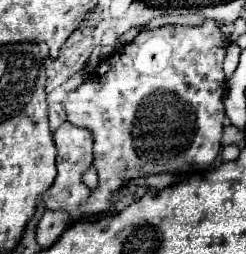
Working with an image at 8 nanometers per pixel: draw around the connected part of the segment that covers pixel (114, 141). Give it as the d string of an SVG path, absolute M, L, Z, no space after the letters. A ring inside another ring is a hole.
M206 19L202 25L162 25L158 29L148 29L148 31L142 31L136 35L136 39L128 45L122 45L112 57L108 57L106 61L102 61L94 75L84 81L78 89L70 91L64 99L64 109L66 109L66 117L68 117L68 123L76 125L76 127L84 127L92 133L92 139L94 139L94 167L96 167L96 173L98 173L98 187L92 191L90 199L82 205L82 215L84 217L90 217L90 215L100 215L100 213L106 213L108 207L110 207L110 199L112 199L112 193L122 189L126 181L134 179L134 177L140 177L140 175L150 175L150 173L182 173L182 171L188 171L192 167L198 167L198 169L208 169L218 153L222 151L222 129L224 129L224 119L226 119L226 113L224 113L224 91L226 91L226 79L224 79L224 71L222 71L222 61L224 61L224 55L226 55L226 49L230 45L228 37L222 33L222 23L214 21L214 19Z

